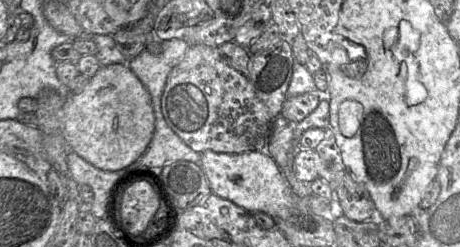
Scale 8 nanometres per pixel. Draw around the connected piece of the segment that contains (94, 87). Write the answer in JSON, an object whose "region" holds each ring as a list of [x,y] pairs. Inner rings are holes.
{"region":[[[110,64],[101,65],[99,70],[91,77],[89,84],[86,88],[77,94],[69,94],[65,99],[65,104],[63,108],[63,137],[67,143],[68,149],[78,156],[83,158],[85,161],[93,165],[94,167],[103,171],[118,171],[126,168],[133,162],[137,161],[146,151],[154,132],[154,115],[151,104],[150,96],[140,82],[140,80],[135,76],[135,74],[128,68],[126,64]]]}

